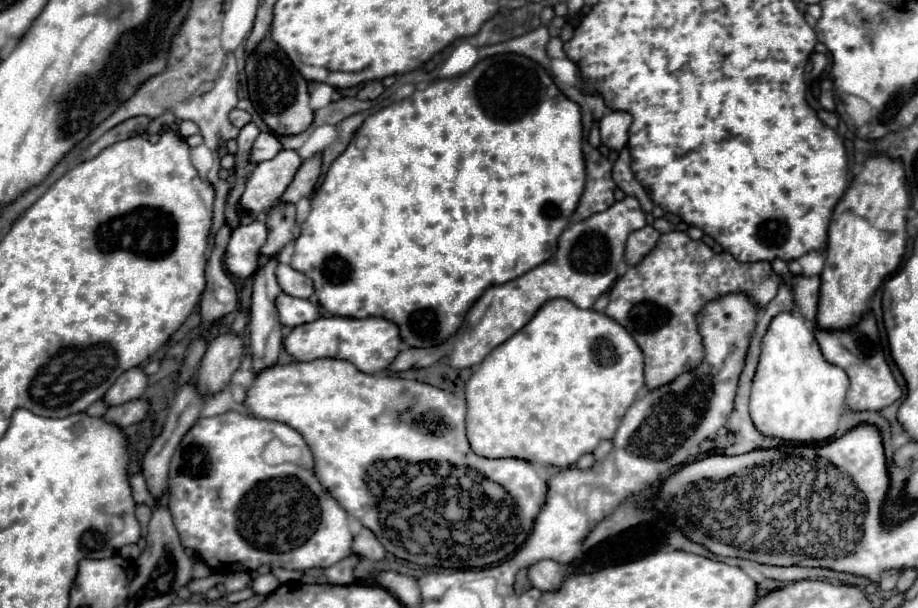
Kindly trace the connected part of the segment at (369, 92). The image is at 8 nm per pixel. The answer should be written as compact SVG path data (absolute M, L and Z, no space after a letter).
M380 81L367 82L361 87L357 97L360 100L375 100L384 90L385 88Z

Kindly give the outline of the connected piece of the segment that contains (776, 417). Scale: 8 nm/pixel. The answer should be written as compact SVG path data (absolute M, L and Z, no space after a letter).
M792 311L778 313L762 339L758 369L752 379L750 417L756 429L778 437L782 443L828 441L838 429L846 391L846 371L824 359L806 319Z

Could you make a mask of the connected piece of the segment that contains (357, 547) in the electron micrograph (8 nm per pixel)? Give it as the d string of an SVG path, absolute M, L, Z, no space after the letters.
M362 529L356 537L354 537L354 545L352 545L354 553L358 553L360 557L366 557L370 561L382 561L386 551L382 547L382 543L376 539L376 535L370 529Z

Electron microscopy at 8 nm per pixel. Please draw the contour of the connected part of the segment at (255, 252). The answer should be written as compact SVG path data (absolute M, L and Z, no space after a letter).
M254 221L232 231L226 247L226 267L234 277L252 277L260 265L260 247L266 241L266 225Z

